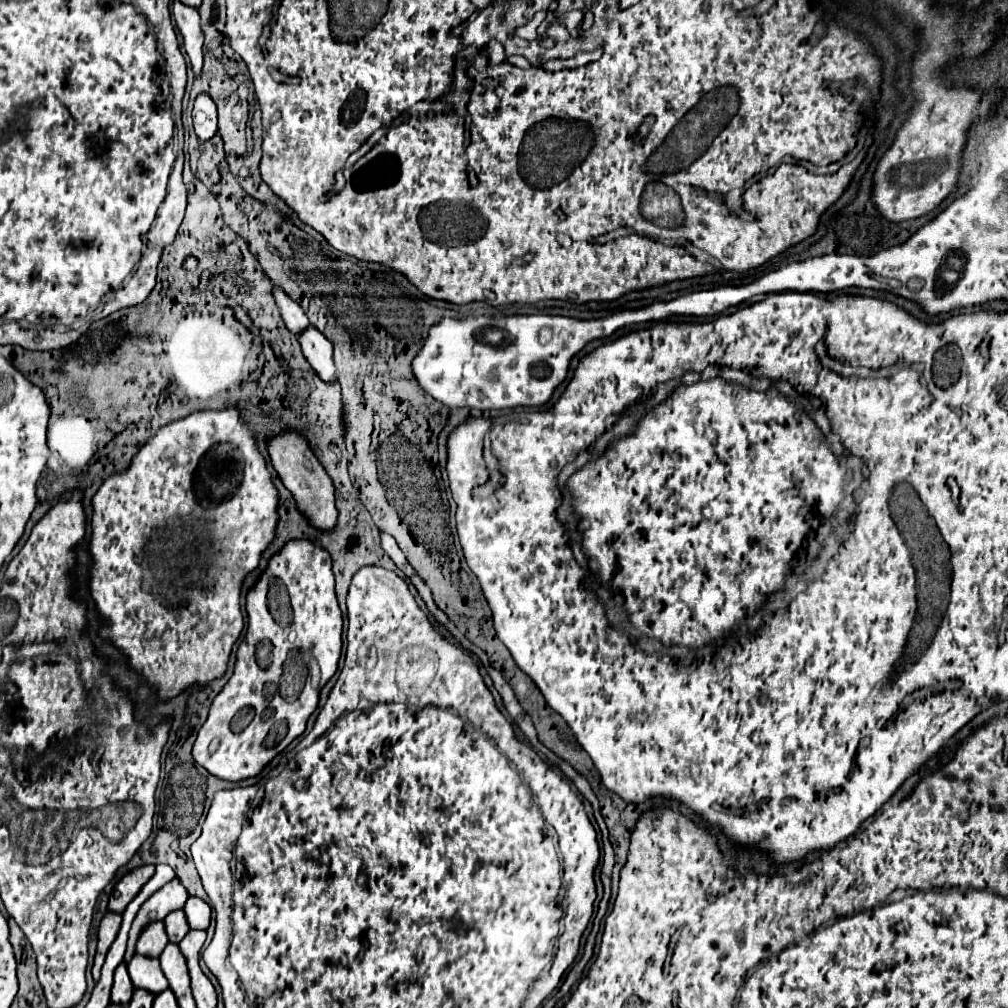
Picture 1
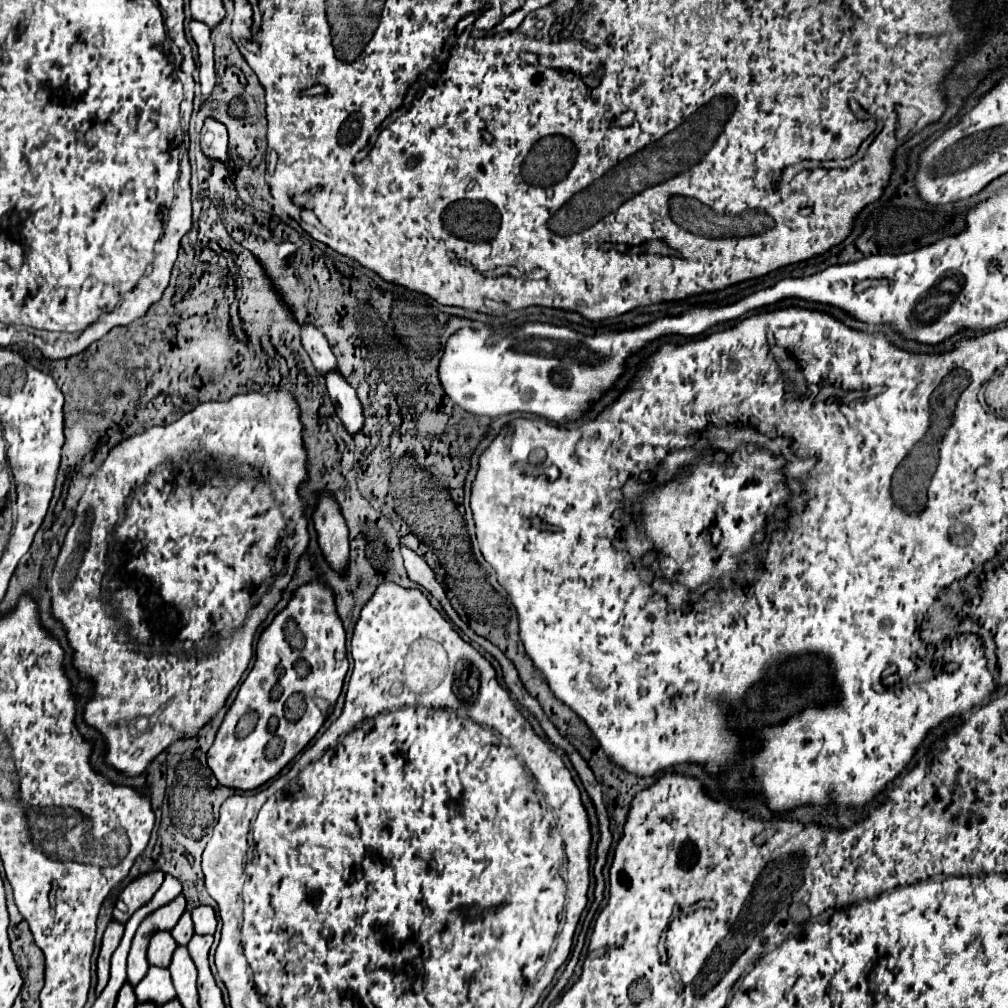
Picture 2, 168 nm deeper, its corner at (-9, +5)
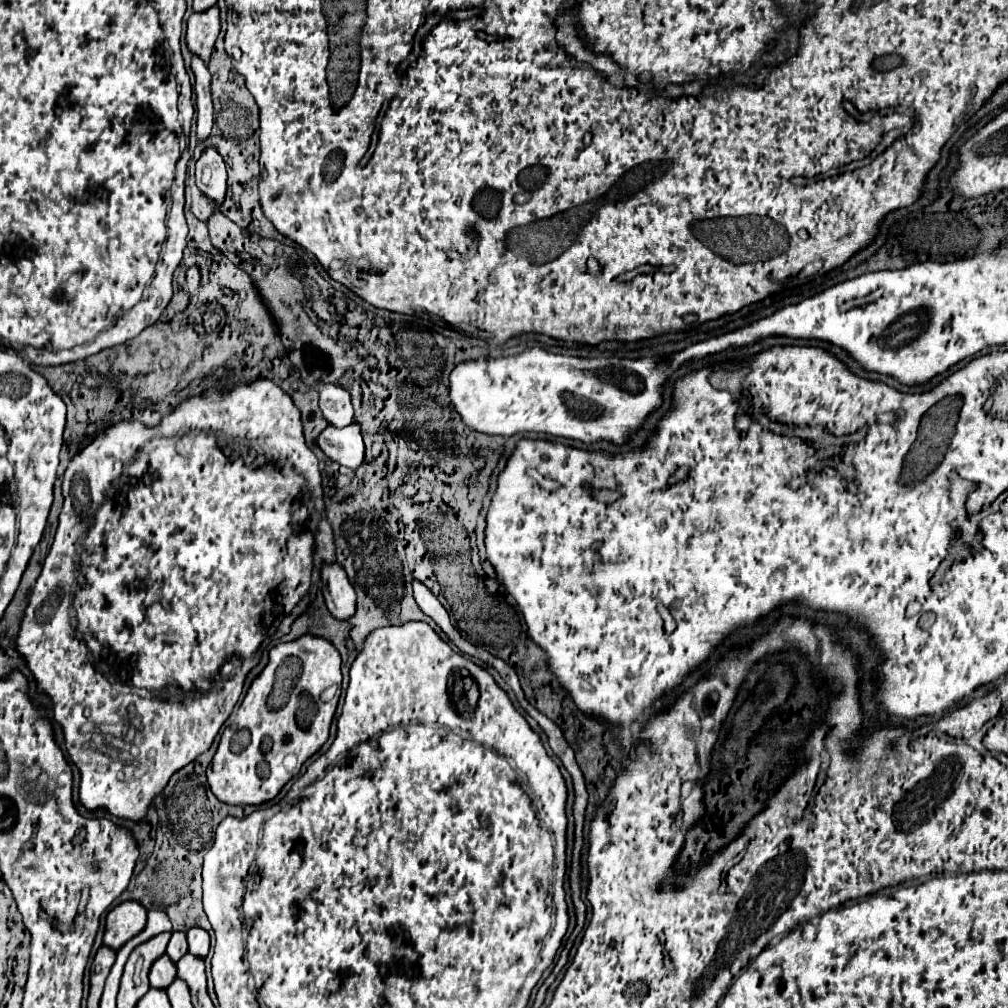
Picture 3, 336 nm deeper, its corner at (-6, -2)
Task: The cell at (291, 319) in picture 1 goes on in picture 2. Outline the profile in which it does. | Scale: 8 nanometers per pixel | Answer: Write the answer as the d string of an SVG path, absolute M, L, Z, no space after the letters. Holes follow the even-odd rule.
M310 322L302 324L300 328L302 328L302 346L308 352L308 356L312 358L316 370L320 374L326 374L328 370L336 368L336 356L332 354L330 344L328 344L326 336L322 334L322 330Z

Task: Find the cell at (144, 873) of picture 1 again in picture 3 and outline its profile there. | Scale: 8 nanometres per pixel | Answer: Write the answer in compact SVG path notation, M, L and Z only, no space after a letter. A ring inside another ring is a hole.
M127 901L117 905L107 915L107 929L103 943L113 951L119 951L129 939L133 939L133 935L139 935L141 929L145 929L145 919L147 911L139 901L135 903Z

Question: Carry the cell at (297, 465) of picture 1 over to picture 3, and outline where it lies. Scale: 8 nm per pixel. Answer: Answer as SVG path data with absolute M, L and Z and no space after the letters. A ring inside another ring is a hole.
M339 563L323 565L321 569L321 591L329 613L339 619L351 619L355 611L355 589L349 583L343 567Z

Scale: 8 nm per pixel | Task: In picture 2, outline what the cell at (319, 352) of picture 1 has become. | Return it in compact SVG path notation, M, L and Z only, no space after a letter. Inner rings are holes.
M338 368L332 372L326 372L326 386L328 394L336 406L336 414L344 422L350 434L356 434L362 428L364 416L362 416L362 404L356 396L356 390L346 382L346 378L340 374Z

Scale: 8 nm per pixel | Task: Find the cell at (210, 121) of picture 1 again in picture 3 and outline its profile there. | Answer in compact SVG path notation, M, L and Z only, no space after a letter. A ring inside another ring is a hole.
M209 147L197 161L197 173L195 173L195 183L201 195L215 205L221 205L225 201L225 191L227 191L227 171L221 155Z

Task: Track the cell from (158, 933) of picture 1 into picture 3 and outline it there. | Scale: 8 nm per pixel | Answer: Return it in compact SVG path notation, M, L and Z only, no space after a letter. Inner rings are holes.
M163 955L161 959L157 959L151 967L151 973L149 973L149 981L151 981L151 987L155 989L167 989L173 979L177 977L177 969L175 969L175 963Z

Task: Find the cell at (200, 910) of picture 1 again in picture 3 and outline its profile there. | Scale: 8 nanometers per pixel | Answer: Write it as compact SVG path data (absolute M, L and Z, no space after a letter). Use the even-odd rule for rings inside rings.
M193 927L187 931L187 941L189 941L189 953L197 957L207 957L209 953L209 935L201 927Z

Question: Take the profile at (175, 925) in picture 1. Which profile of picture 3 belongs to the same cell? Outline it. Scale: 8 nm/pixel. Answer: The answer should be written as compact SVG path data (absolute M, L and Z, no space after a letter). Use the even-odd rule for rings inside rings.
M173 931L171 933L171 941L167 945L167 955L173 963L177 963L177 959L181 959L183 955L187 953L187 939L185 939L185 933L181 931Z

